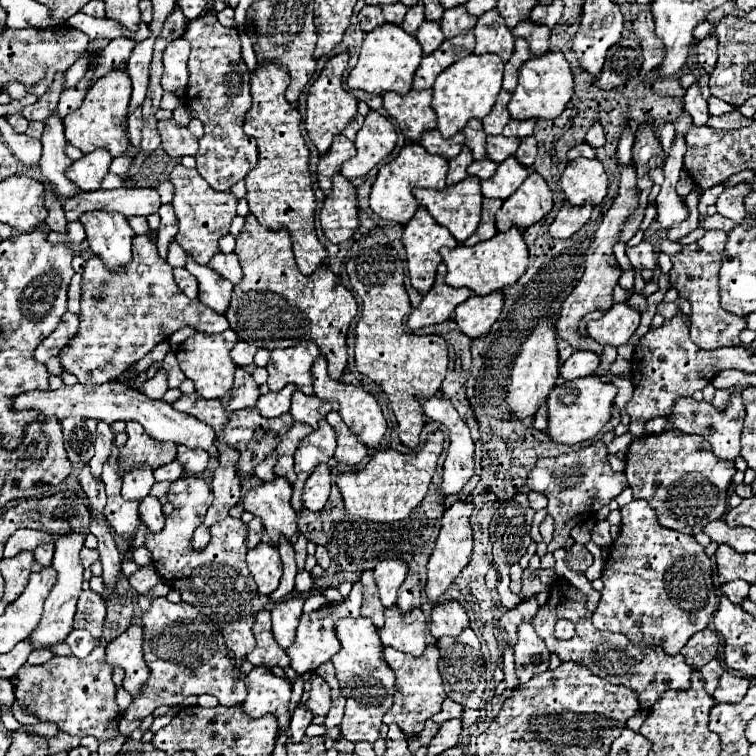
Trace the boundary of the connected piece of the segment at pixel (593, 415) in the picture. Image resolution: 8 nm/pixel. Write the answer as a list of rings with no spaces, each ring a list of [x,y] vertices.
[[[591,374],[587,378],[565,380],[565,382],[557,384],[551,390],[551,394],[547,396],[547,408],[549,408],[549,430],[547,430],[547,434],[555,442],[563,442],[563,444],[579,444],[579,442],[591,440],[609,422],[615,394],[617,394],[615,384],[603,382],[595,374]]]

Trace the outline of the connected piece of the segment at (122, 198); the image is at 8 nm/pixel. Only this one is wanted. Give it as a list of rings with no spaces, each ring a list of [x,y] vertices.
[[[117,188],[79,192],[63,202],[67,220],[77,220],[83,212],[105,210],[119,212],[123,216],[149,216],[161,208],[161,200],[155,188]]]

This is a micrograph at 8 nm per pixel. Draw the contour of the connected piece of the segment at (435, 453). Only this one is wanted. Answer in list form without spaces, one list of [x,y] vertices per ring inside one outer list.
[[[433,432],[429,434],[427,444],[415,454],[399,454],[397,450],[377,450],[365,468],[357,472],[339,474],[337,486],[341,490],[347,514],[379,524],[407,518],[411,510],[417,508],[425,498],[441,450],[443,432]]]

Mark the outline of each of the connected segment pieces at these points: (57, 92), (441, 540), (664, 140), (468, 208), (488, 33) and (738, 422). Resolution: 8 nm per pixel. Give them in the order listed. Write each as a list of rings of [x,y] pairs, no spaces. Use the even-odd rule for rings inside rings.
[[[63,74],[61,78],[57,78],[57,82],[53,82],[53,86],[35,102],[29,106],[25,106],[19,114],[25,116],[27,120],[41,120],[41,122],[47,122],[47,118],[53,114],[57,102],[59,102],[59,96],[61,96],[61,90],[63,90]]]
[[[457,500],[449,510],[445,510],[441,522],[441,530],[433,548],[433,554],[429,558],[427,564],[427,586],[425,586],[425,594],[431,602],[437,602],[439,596],[445,594],[447,586],[457,578],[457,574],[469,564],[471,558],[471,548],[473,548],[473,534],[471,534],[471,524],[469,524],[469,516],[471,516],[473,506],[469,502],[461,502]]]
[[[669,122],[669,124],[663,126],[663,130],[659,132],[659,140],[661,140],[661,146],[663,146],[665,154],[669,154],[671,144],[673,144],[673,138],[675,138],[675,130],[673,130],[673,124]]]
[[[467,176],[463,182],[457,182],[453,186],[447,186],[445,190],[431,190],[431,188],[415,188],[413,196],[417,198],[419,206],[425,206],[429,214],[437,220],[437,224],[445,226],[459,244],[463,244],[479,226],[481,218],[481,180]]]
[[[489,10],[483,16],[479,16],[475,28],[475,54],[485,54],[485,52],[493,52],[497,54],[503,62],[507,62],[511,58],[513,52],[513,34],[511,30],[505,26],[503,16],[497,10]]]
[[[739,390],[731,392],[729,402],[723,410],[715,408],[711,402],[705,402],[705,400],[697,402],[691,396],[681,396],[681,398],[675,398],[675,404],[673,404],[673,410],[669,416],[669,428],[679,430],[683,434],[703,436],[713,446],[713,452],[717,458],[735,462],[735,458],[739,456],[739,434],[741,434],[743,418],[745,418],[745,404],[743,404]]]

